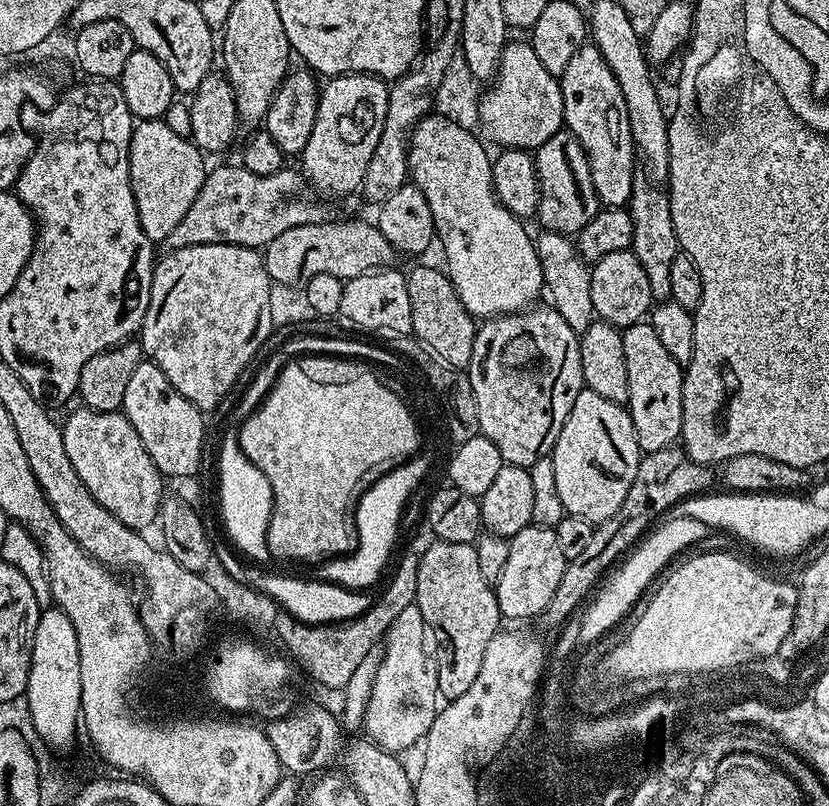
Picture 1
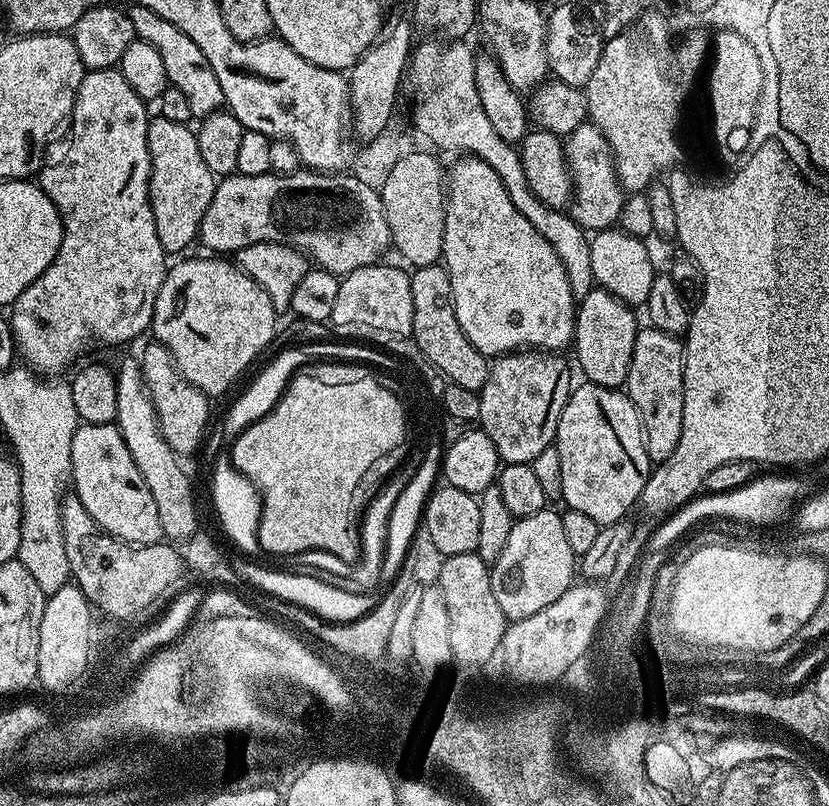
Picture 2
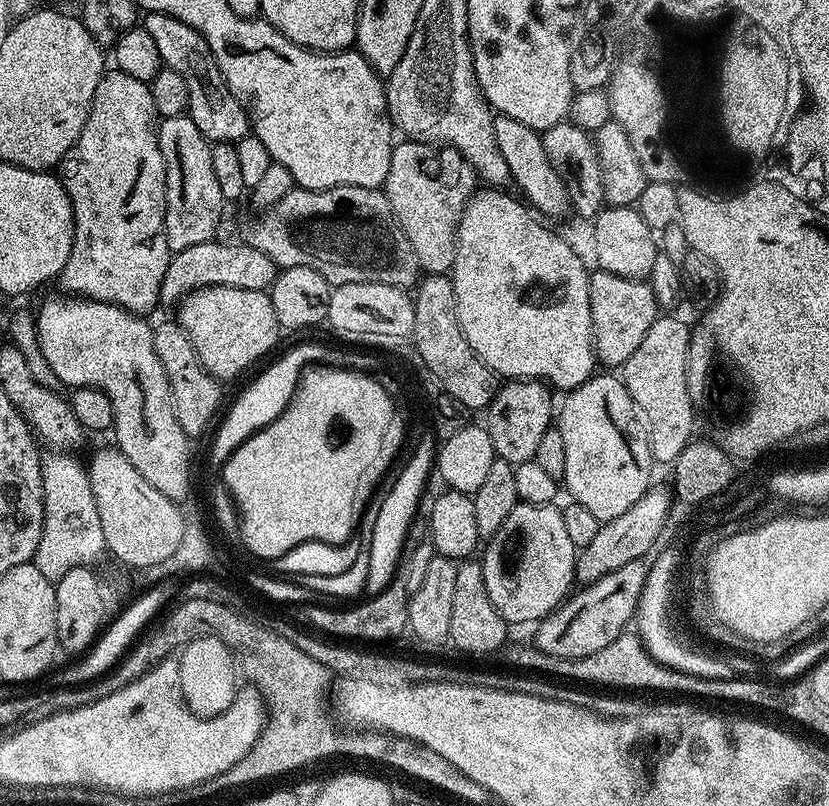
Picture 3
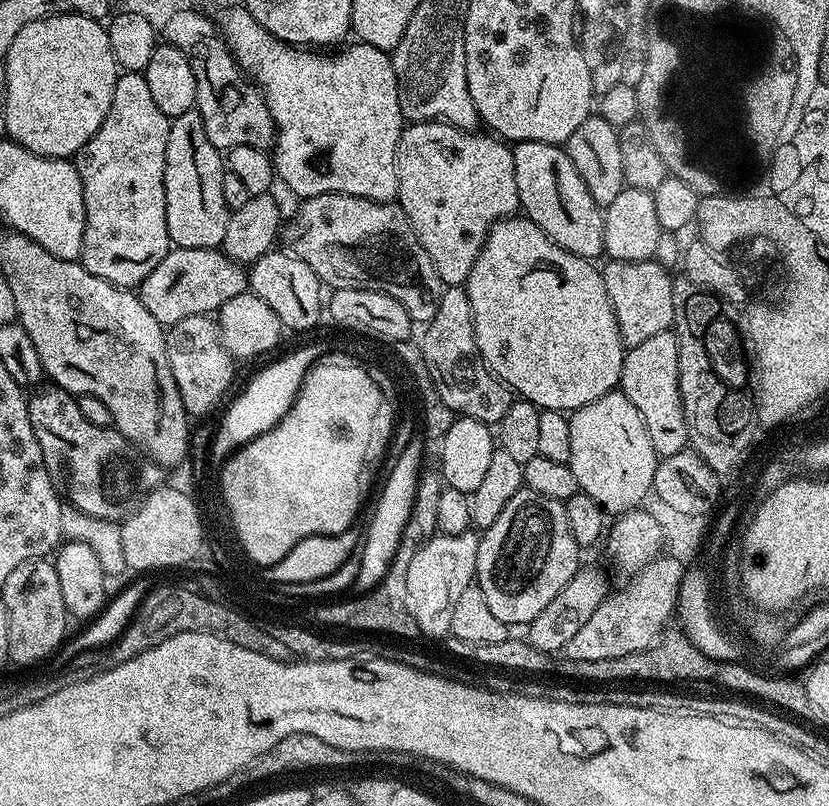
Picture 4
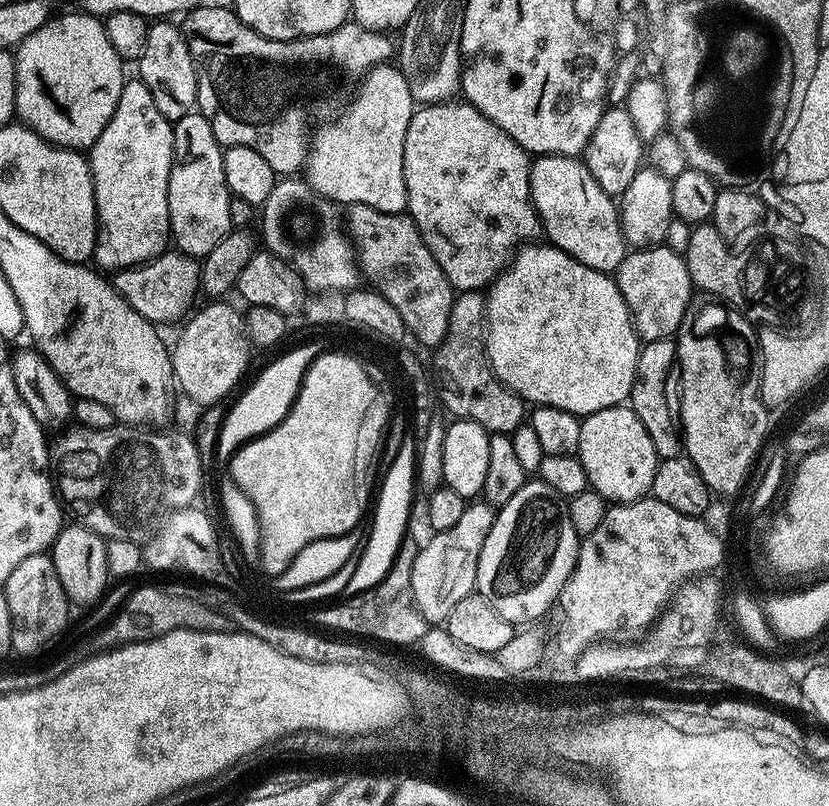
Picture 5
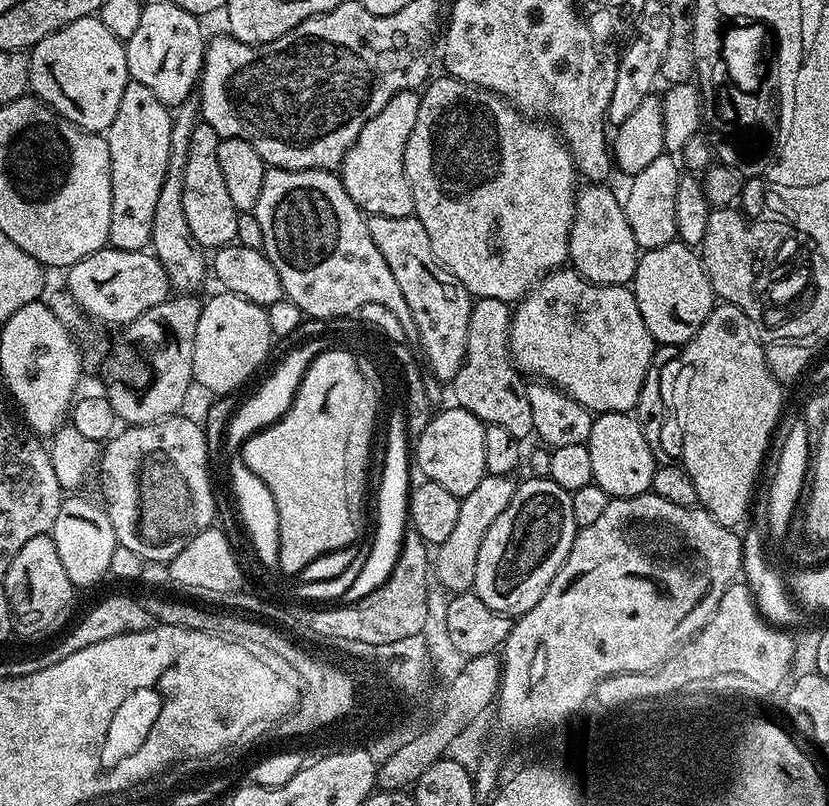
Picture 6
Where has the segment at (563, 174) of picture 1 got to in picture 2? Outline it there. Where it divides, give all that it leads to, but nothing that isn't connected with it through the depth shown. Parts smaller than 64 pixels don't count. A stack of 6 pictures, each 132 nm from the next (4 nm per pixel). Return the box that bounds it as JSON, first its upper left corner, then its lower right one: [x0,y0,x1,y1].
[564,122,626,234]

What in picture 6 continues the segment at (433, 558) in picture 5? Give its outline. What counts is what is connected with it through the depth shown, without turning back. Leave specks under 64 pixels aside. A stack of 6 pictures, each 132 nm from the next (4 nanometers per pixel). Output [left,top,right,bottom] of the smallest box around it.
[434,474,517,594]

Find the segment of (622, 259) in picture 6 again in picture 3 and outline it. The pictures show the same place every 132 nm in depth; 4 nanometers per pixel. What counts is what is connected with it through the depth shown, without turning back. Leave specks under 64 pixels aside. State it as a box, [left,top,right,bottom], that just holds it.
[492,115,570,217]

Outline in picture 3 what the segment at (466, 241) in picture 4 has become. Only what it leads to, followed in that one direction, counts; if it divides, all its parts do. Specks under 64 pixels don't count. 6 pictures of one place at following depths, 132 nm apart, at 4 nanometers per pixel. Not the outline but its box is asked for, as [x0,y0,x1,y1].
[382,138,478,274]

